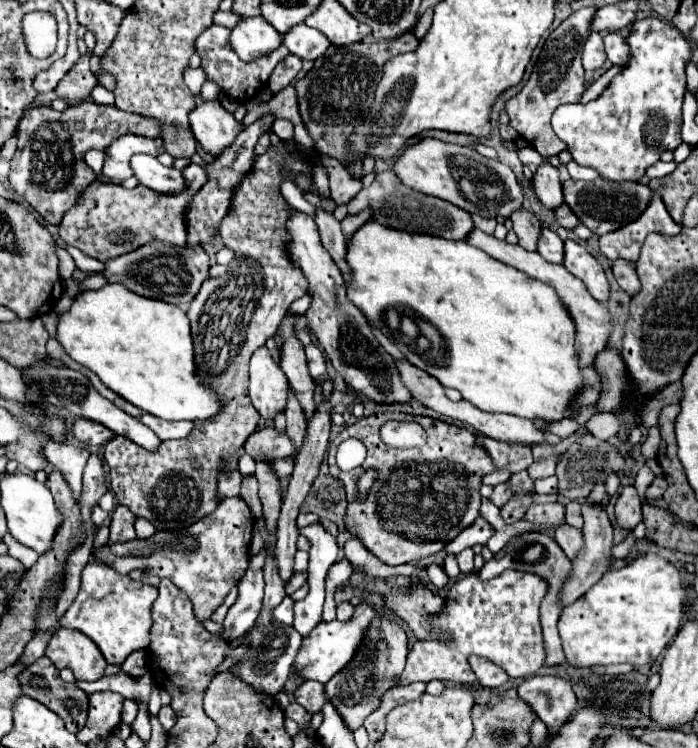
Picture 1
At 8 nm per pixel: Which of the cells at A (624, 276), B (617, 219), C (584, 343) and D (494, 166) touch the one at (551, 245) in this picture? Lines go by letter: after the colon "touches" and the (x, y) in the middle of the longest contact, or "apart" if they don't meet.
A: apart
B: apart
C: touches (547, 260)
D: apart

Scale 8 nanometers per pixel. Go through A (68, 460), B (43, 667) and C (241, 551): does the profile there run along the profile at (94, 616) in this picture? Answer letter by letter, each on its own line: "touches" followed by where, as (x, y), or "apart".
A: apart
B: apart
C: touches (110, 566)

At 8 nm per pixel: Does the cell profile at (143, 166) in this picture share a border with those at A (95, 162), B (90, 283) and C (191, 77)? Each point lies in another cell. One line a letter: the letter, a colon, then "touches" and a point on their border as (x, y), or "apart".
A: apart
B: apart
C: apart

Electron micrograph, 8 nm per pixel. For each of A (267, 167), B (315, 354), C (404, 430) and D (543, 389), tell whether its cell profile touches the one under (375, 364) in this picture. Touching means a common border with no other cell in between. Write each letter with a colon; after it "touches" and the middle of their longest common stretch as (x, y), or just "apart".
A: touches (291, 258)
B: touches (322, 350)
C: apart
D: touches (354, 304)

